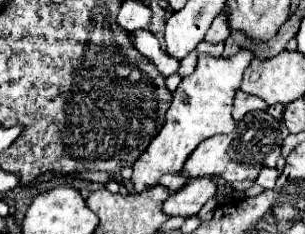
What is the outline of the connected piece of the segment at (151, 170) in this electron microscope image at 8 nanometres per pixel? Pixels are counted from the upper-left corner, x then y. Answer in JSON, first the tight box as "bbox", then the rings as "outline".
{"bbox":[130,49,252,191],"outline":[[[242,49],[236,55],[222,59],[222,57],[200,57],[196,71],[184,77],[174,91],[172,105],[168,109],[164,127],[160,135],[152,139],[148,151],[136,159],[132,165],[130,183],[136,191],[146,191],[158,185],[158,179],[166,173],[180,173],[188,155],[208,137],[226,135],[236,129],[236,121],[232,119],[232,101],[234,93],[242,83],[242,75],[252,61],[252,51]]]}

